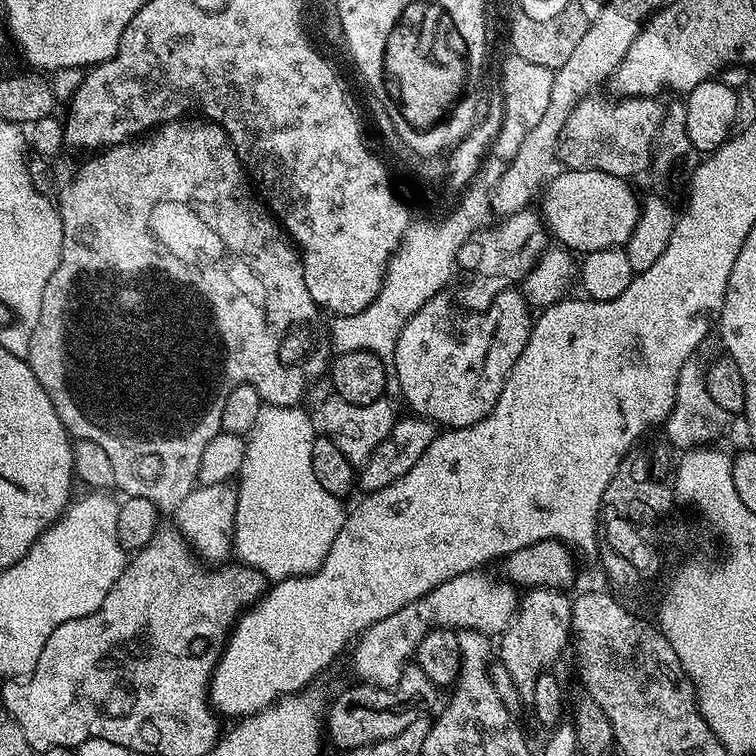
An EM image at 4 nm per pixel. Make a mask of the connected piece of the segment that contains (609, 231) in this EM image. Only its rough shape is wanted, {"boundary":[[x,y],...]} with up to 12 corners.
{"boundary":[[625,177],[548,181],[542,219],[576,254],[627,245],[640,217]]}

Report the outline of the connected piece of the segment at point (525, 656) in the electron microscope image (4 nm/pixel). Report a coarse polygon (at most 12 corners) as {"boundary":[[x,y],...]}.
{"boundary":[[528,588],[498,640],[518,694],[573,635],[572,600],[558,588]]}

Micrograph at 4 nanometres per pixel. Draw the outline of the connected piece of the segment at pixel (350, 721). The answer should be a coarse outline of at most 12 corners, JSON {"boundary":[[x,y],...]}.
{"boundary":[[415,666],[391,690],[348,688],[326,708],[341,750],[402,734],[435,709]]}

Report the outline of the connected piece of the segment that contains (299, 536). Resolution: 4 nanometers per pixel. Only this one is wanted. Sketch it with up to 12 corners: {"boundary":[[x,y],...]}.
{"boundary":[[265,404],[244,446],[232,552],[319,570],[344,525],[314,478],[318,428]]}

